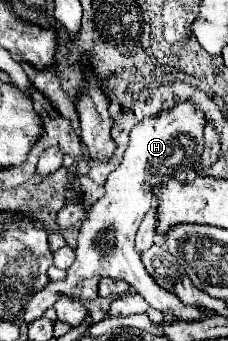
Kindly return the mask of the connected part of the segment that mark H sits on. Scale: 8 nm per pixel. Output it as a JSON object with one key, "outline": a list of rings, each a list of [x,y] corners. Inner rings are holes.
{"outline":[[[179,102],[171,110],[161,110],[153,118],[145,118],[133,126],[129,134],[129,146],[123,154],[123,162],[117,170],[113,170],[105,182],[105,196],[99,198],[85,214],[85,222],[81,224],[79,242],[75,248],[75,262],[67,270],[67,278],[61,282],[49,282],[45,288],[35,292],[35,296],[27,302],[27,324],[41,318],[47,308],[51,308],[59,296],[71,296],[77,300],[95,300],[97,298],[97,284],[103,276],[125,280],[131,284],[137,294],[145,298],[145,302],[159,310],[171,312],[179,320],[199,320],[199,308],[185,306],[175,294],[163,290],[155,280],[147,274],[139,254],[135,252],[135,234],[155,204],[153,186],[159,182],[177,180],[187,182],[189,178],[197,176],[203,152],[203,128],[205,116],[203,110],[193,102]]]}

